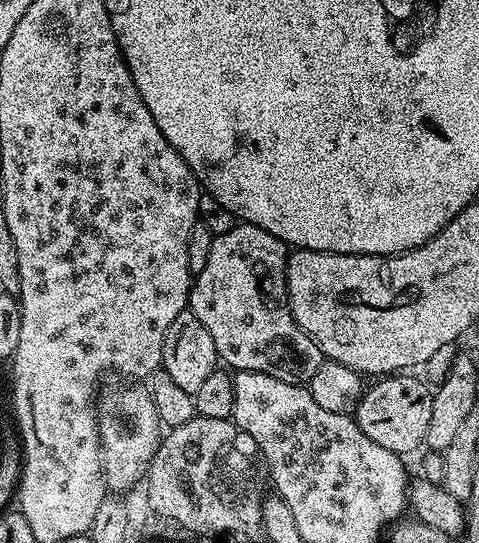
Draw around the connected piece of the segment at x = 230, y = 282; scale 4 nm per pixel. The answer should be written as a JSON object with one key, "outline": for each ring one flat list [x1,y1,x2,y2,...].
{"outline":[[238,222,236,227,214,238,211,245,211,253,207,257,207,265,203,265,203,269,196,272,195,278,192,280,188,310,193,311,195,317,199,317,199,321,203,321,207,333,211,333,211,341,215,341,218,360,226,368,232,369,234,372,254,371,255,373,267,373,267,377,279,377,279,381,305,385,308,384,311,377,315,377,315,373,321,368,323,356,319,345,315,345,315,341,311,341,311,337,307,337,307,333,303,333,303,329,299,329,299,325,289,308,289,294,287,293,287,285,285,284,285,270,287,269,289,253,290,248,286,243,279,237,267,233,267,229,259,229,250,223]]}

